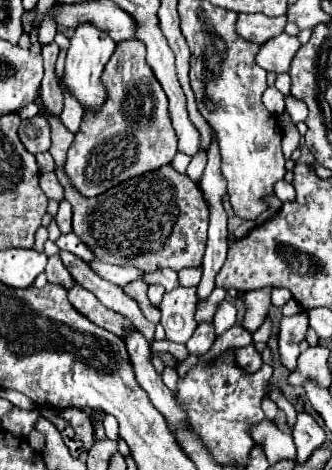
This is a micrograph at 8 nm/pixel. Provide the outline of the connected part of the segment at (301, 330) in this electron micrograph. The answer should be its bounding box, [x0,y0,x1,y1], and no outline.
[279,312,309,370]

